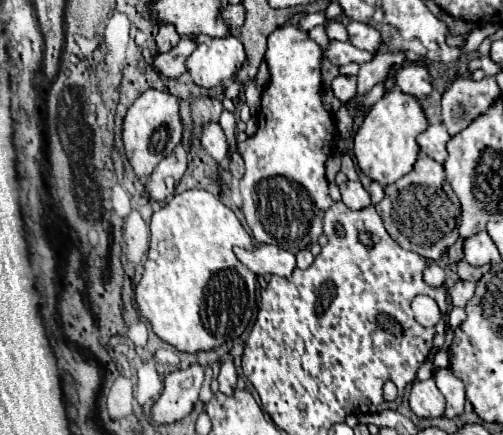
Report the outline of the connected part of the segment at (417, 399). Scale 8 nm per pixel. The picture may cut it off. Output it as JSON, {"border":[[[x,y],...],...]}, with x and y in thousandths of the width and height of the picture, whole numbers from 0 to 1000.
{"border":[[[863,869],[847,878],[823,878],[815,897],[815,938],[835,961],[867,961],[883,952],[883,906],[867,892]]]}

